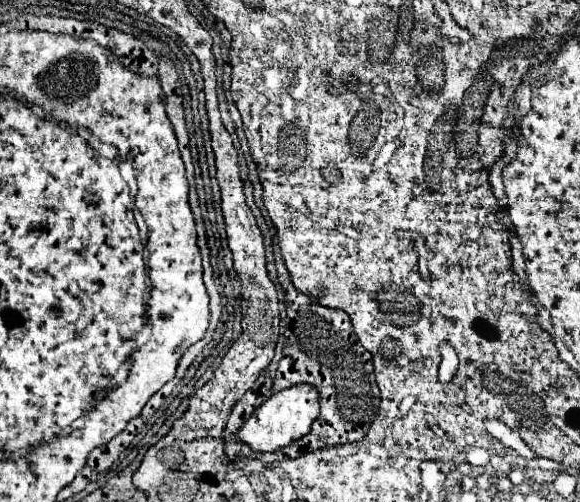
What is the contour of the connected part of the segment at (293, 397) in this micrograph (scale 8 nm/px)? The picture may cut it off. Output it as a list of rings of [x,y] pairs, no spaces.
[[[294,385],[286,391],[280,391],[272,397],[268,397],[266,403],[262,403],[254,415],[242,425],[242,429],[236,433],[236,441],[248,445],[250,449],[258,453],[272,453],[282,447],[292,445],[294,441],[302,439],[310,433],[310,427],[314,419],[318,417],[318,393],[312,387],[306,385]]]

